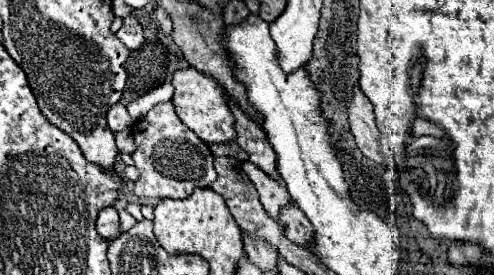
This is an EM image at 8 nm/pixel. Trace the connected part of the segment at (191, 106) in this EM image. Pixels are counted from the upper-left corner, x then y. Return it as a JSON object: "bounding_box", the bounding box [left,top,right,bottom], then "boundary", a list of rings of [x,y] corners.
{"bounding_box":[172,68,236,144],"boundary":[[[182,68],[174,72],[172,78],[174,84],[174,96],[172,104],[176,108],[178,118],[206,144],[220,144],[220,142],[230,142],[236,140],[236,130],[234,130],[234,116],[228,108],[228,102],[224,98],[224,92],[220,86],[216,86],[216,80],[210,80],[210,76],[198,72],[196,68]]]}

